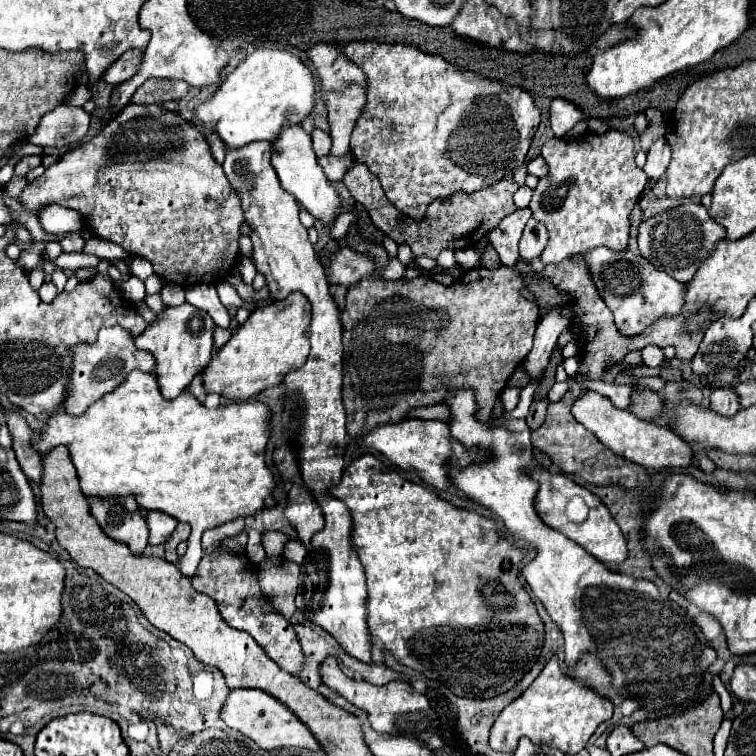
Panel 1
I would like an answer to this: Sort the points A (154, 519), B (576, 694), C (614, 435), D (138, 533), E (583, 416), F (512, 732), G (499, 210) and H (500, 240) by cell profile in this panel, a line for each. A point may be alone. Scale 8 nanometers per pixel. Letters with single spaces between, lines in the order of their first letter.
A
B F
C E
D
G
H

